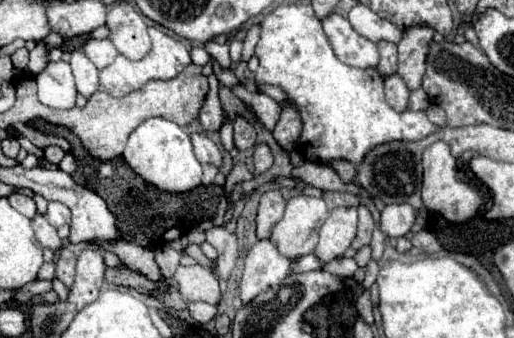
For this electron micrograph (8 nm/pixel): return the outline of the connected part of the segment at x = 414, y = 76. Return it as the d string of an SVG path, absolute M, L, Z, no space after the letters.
M410 27L404 31L398 43L398 75L406 81L410 91L422 85L422 75L426 71L426 51L432 41L434 31L430 27Z

